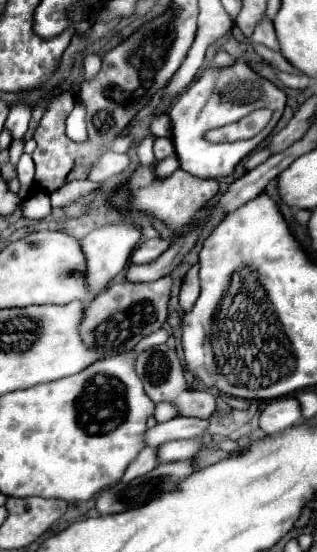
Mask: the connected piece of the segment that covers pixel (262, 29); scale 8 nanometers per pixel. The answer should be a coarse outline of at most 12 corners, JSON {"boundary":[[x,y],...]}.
{"boundary":[[268,18],[256,26],[250,40],[280,52],[274,26]]}

